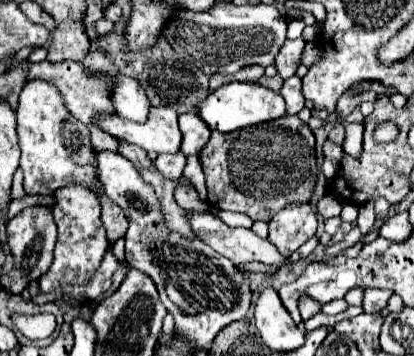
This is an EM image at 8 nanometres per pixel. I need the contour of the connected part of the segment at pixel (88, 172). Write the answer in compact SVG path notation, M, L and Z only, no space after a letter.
M26 82L20 92L20 106L16 110L16 118L18 144L22 150L20 168L24 170L24 192L30 196L54 196L56 190L66 186L94 186L102 206L102 224L106 228L106 238L110 246L118 238L122 238L128 230L128 220L122 214L122 208L104 194L102 184L98 182L98 174L94 174L94 154L98 152L90 144L90 130L64 108L60 92L50 86L50 82Z

